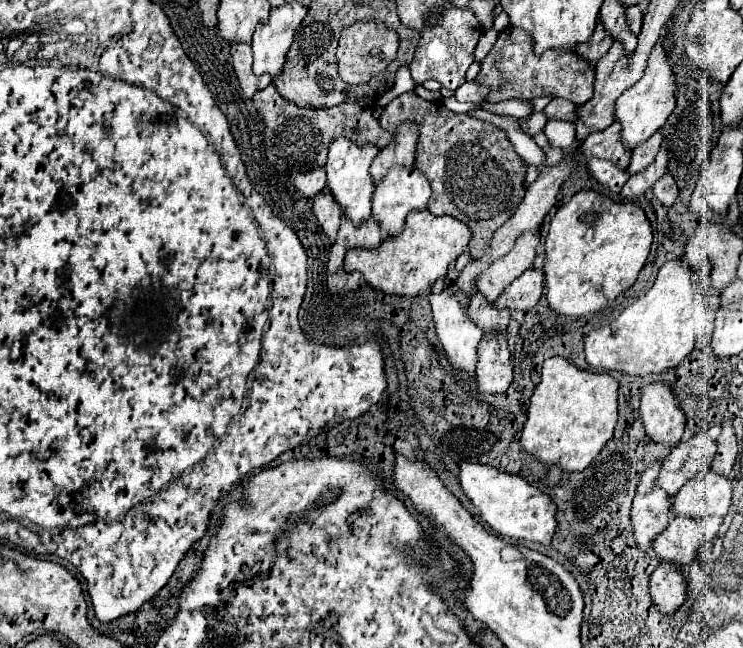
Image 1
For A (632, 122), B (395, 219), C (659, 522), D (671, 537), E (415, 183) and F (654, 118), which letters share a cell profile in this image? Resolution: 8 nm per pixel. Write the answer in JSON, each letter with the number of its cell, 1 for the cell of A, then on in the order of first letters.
{"A":1,"B":2,"C":3,"D":4,"E":2,"F":1}

